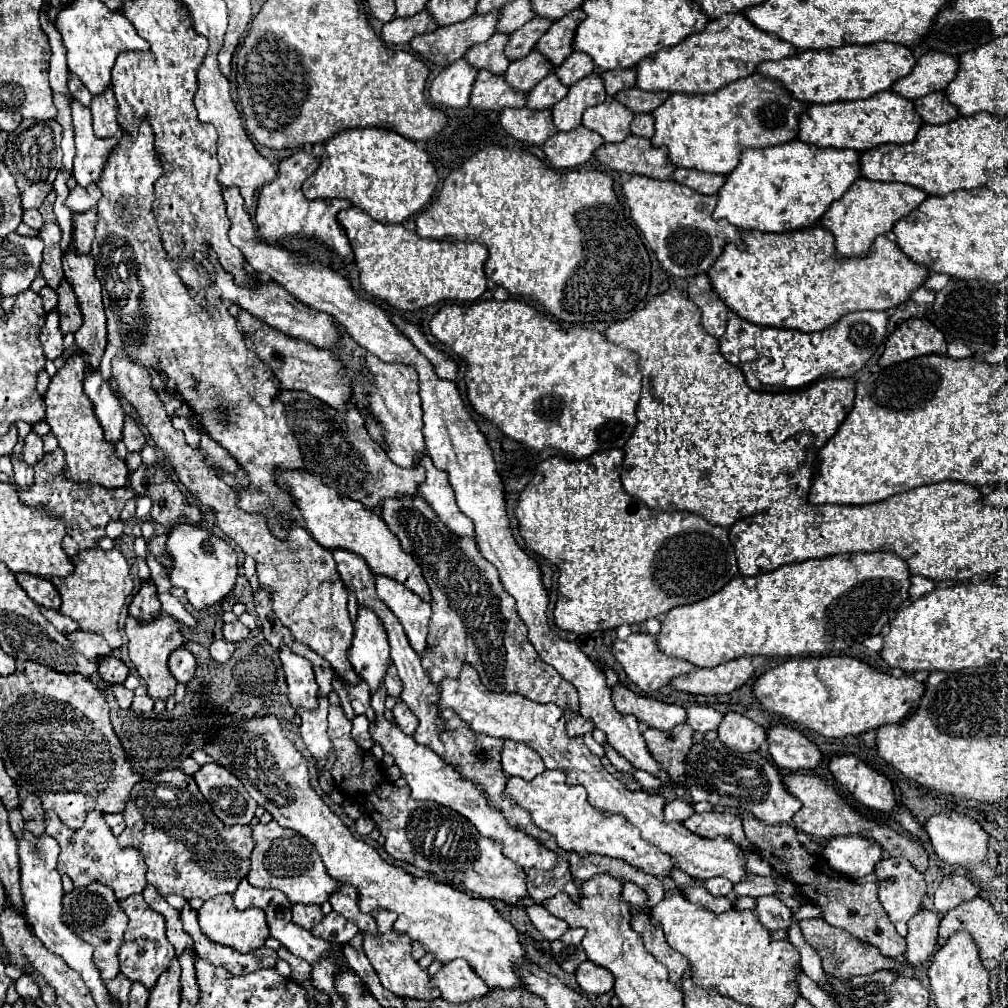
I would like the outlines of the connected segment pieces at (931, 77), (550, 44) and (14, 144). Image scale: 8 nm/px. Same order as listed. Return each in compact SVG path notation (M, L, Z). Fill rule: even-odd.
M927 52L923 54L915 68L899 78L891 90L907 100L915 100L917 96L925 96L937 90L945 90L945 86L955 78L957 60L943 52Z
M581 8L569 12L561 20L555 20L551 24L551 28L539 38L535 50L539 50L557 68L573 52L571 38L573 38L573 32L581 20L583 20Z
M21 120L19 128L9 134L7 138L7 150L3 154L3 162L9 168L11 174L15 174L17 188L21 192L21 206L25 210L29 208L41 208L45 196L53 190L53 180L57 170L61 168L61 134L63 128L57 120Z

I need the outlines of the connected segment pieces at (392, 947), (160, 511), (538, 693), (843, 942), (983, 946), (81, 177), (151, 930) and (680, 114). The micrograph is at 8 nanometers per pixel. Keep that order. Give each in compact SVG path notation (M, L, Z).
M379 908L379 910L375 910L373 918L377 920L379 934L373 936L369 932L361 932L363 934L363 952L367 954L375 972L379 974L381 984L387 990L391 990L395 996L409 996L409 998L419 998L419 1000L439 998L439 994L435 990L431 990L431 986L429 986L427 970L421 970L419 964L411 958L411 940L407 940L405 936L395 936L391 932L391 926L397 920L397 914L391 912L391 910Z
M141 466L137 472L131 474L129 482L137 494L147 494L153 500L153 508L149 514L167 530L173 528L177 522L201 524L201 510L187 502L187 498L169 476L167 468Z
M419 494L383 500L381 518L401 540L403 550L423 568L423 576L431 588L433 618L429 624L427 652L421 656L431 682L439 684L441 678L459 676L463 662L469 662L477 668L481 682L495 692L521 692L529 700L553 702L573 714L579 712L577 690L539 658L527 640L523 620L515 612L515 600L503 590L495 568L475 550L473 540L451 536L451 532L435 520L429 504Z
M821 918L799 920L799 928L801 928L801 934L803 934L805 942L809 946L813 946L817 950L817 954L821 956L823 970L831 976L837 976L837 978L845 980L845 978L851 978L851 976L871 974L871 972L879 972L879 970L897 970L897 972L901 972L901 962L899 960L883 956L877 948L871 948L869 944L863 944L863 942L855 940L849 932L843 932L841 928L825 924L825 920L821 920Z
M975 898L971 902L963 902L959 908L947 912L939 926L939 936L949 938L953 932L965 930L973 936L981 960L997 958L1005 950L1003 940L997 940L1001 916L995 912L995 908L983 900Z
M71 98L71 116L75 130L75 164L73 176L79 186L87 186L101 176L103 164L109 158L109 152L115 148L115 138L97 138L93 132L93 118L89 108L79 100Z
M141 894L129 896L129 900L121 900L121 904L129 916L129 926L125 930L125 944L121 946L121 952L119 952L121 972L131 982L137 980L145 988L153 988L155 980L169 968L171 960L175 958L175 948L169 944L169 940L165 936L165 920L159 912L149 908L149 904L143 900Z
M753 72L751 76L735 80L713 94L671 94L653 112L655 134L651 138L651 144L655 148L667 146L669 160L677 168L691 168L711 174L729 174L737 166L739 156L745 148L767 148L793 140L799 132L799 116L805 110L807 110L805 102L793 100L789 92L783 90L777 82Z

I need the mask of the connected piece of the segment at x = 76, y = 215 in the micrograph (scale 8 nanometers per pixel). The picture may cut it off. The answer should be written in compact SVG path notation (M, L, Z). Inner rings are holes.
M87 210L87 212L73 212L73 242L75 242L75 252L85 254L91 250L91 242L95 236L95 222L97 222L97 212Z

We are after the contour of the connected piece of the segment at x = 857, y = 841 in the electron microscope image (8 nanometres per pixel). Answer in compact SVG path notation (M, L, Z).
M837 836L825 844L825 858L839 874L857 880L875 872L875 864L883 858L883 848L861 836Z

